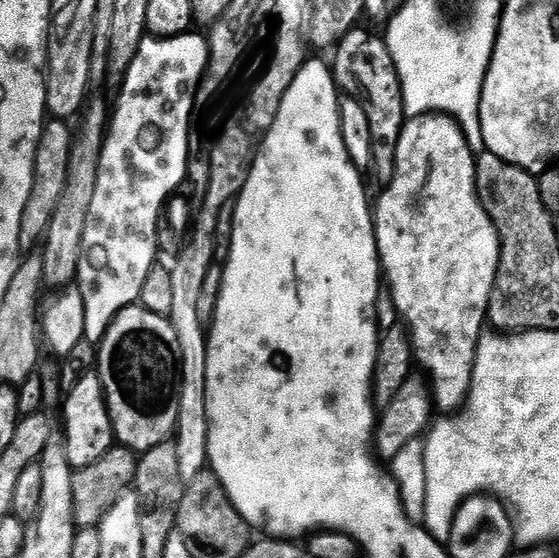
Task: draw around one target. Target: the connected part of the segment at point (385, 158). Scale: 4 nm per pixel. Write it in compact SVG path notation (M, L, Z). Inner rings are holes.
M360 28L352 29L352 31L348 32L347 35L345 35L335 47L334 53L336 52L336 54L332 62L333 73L331 72L331 75L334 77L334 80L334 75L336 75L337 85L339 85L341 89L345 88L345 86L348 84L368 84L368 97L366 100L367 103L372 103L372 105L370 105L368 108L368 124L370 127L372 127L372 172L374 175L376 175L376 180L378 183L380 183L380 186L384 186L387 185L388 181L392 179L392 170L396 165L396 142L400 137L400 129L403 128L406 119L404 115L404 100L400 97L400 80L396 77L396 68L393 66L393 60L390 58L387 43L383 39L378 40L376 38L372 38L370 35L362 32L361 30L362 29Z

